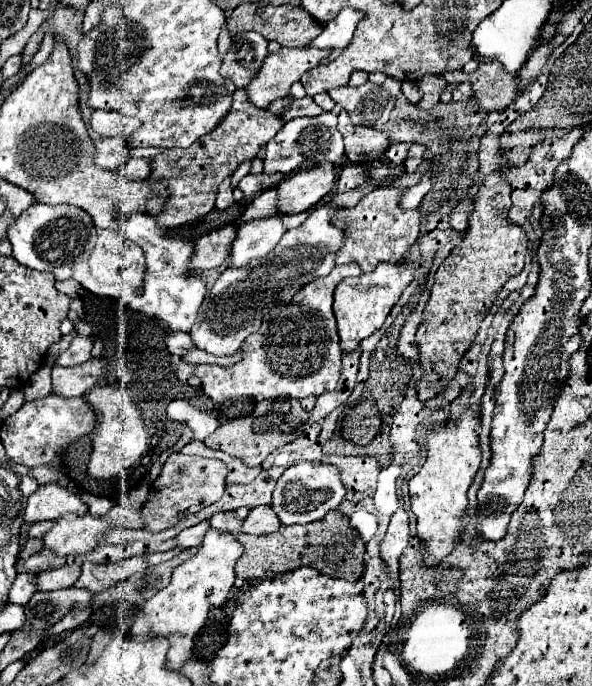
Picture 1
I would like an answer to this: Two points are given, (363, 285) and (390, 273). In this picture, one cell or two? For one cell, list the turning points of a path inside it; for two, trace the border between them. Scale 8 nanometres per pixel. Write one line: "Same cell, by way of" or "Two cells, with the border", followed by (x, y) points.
Same cell, by way of (376, 279)

